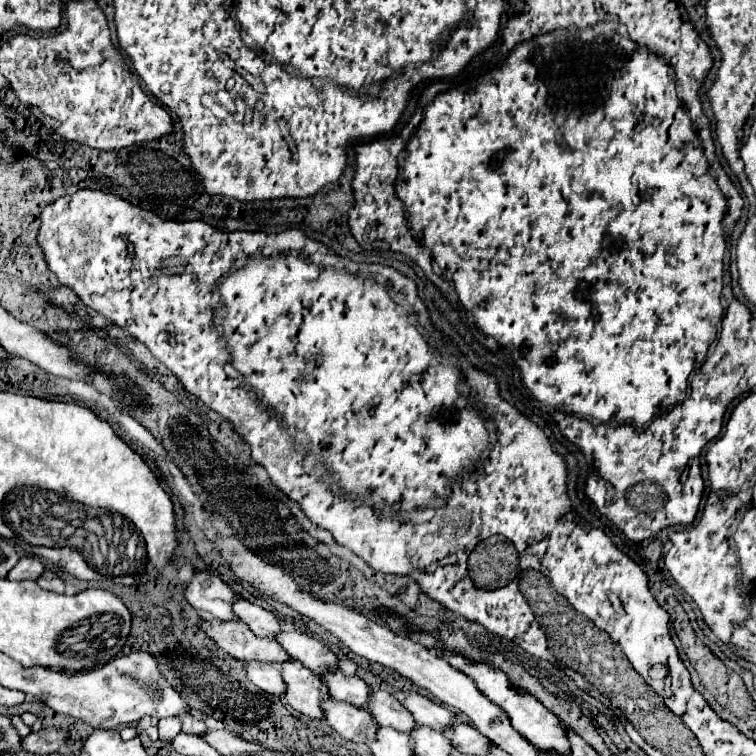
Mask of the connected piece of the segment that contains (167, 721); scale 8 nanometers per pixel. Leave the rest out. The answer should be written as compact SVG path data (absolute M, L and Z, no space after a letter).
M163 718L159 720L159 740L171 742L173 736L181 732L181 720L179 718Z

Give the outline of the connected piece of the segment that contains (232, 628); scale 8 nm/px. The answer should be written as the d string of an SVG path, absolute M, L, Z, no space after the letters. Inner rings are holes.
M207 620L203 622L203 630L211 640L215 640L225 652L229 652L237 660L243 662L257 660L265 664L283 664L291 660L291 656L287 656L279 642L255 636L241 620L235 622Z

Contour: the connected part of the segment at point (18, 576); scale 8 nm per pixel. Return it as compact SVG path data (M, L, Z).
M23 556L15 564L15 568L11 568L7 580L37 580L41 572L43 572L43 564L39 560Z

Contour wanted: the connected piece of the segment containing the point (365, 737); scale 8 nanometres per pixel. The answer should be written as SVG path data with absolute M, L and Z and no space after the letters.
M327 700L327 704L323 704L323 710L325 710L329 726L343 740L363 742L363 744L369 744L371 740L375 740L377 724L369 712L359 710L351 704L335 702L335 700Z

